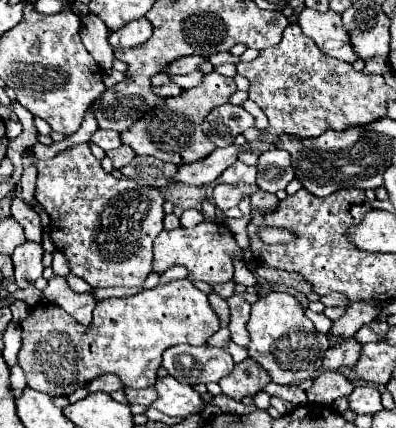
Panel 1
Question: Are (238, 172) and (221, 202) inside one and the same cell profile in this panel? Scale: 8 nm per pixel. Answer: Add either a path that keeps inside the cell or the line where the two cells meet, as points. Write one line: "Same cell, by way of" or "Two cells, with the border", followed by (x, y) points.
Two cells, with the border (217, 184), (256, 184)

